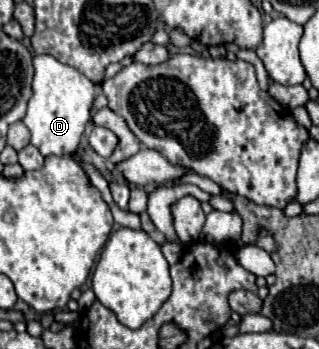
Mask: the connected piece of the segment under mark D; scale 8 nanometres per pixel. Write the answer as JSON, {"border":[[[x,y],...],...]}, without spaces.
{"border":[[[38,54],[34,56],[34,82],[32,82],[32,98],[28,102],[28,112],[22,122],[30,130],[30,144],[34,144],[42,156],[70,156],[78,150],[80,136],[90,122],[92,98],[96,94],[94,82],[88,80],[82,72],[72,66],[58,62],[54,56]]]}

